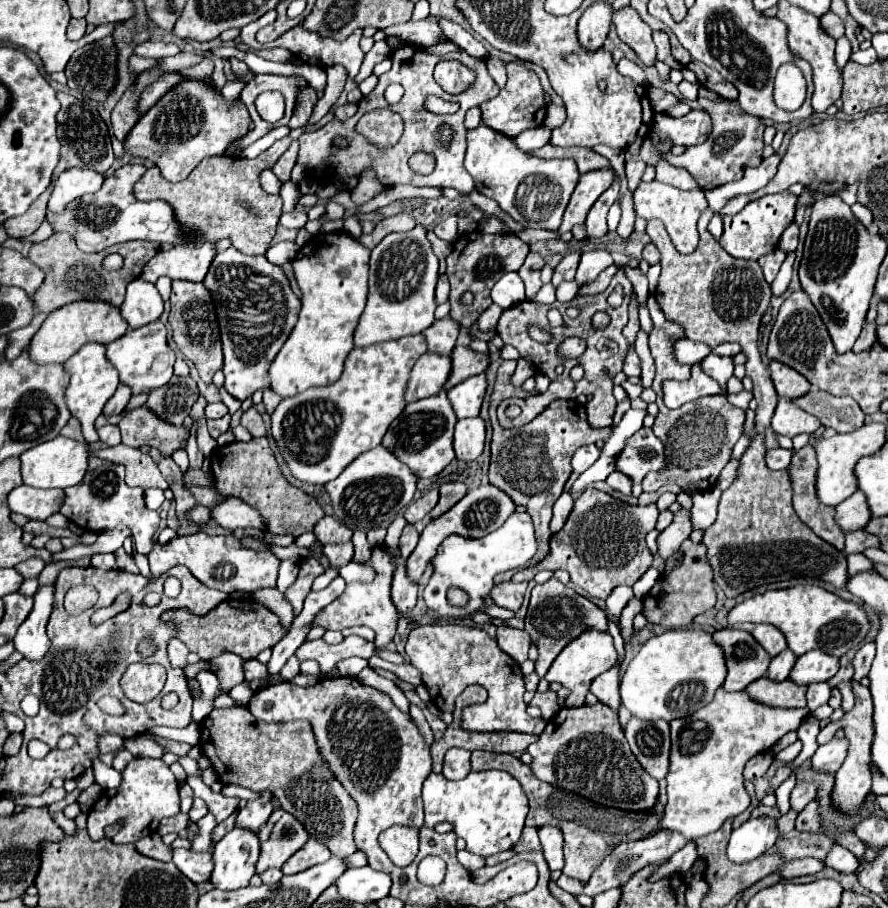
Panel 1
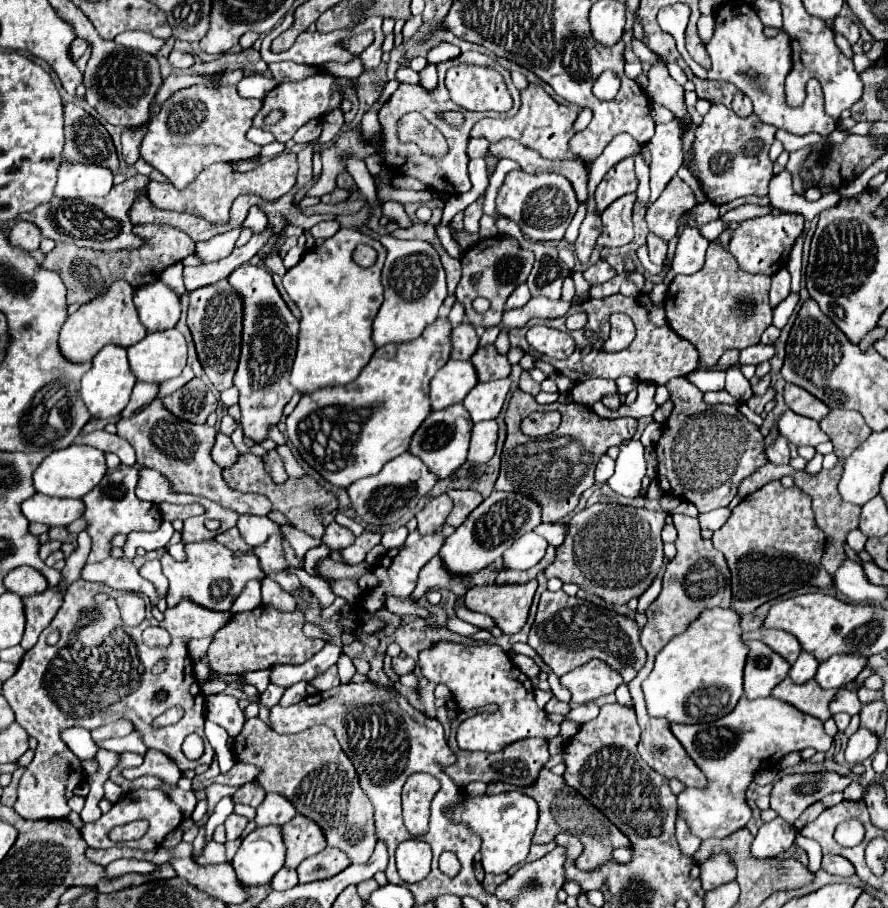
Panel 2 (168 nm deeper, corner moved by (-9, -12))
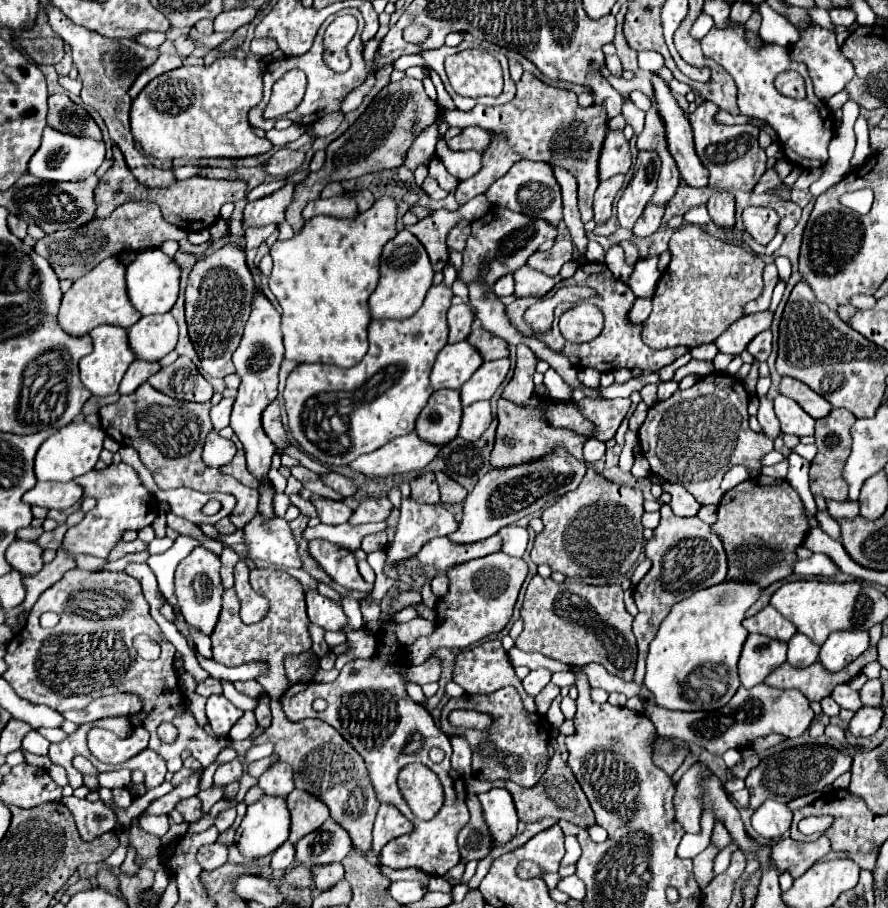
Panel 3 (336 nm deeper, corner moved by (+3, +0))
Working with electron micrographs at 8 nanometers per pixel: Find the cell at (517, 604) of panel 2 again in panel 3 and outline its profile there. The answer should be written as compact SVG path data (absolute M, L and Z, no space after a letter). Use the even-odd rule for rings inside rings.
M496 552L484 558L468 560L448 568L450 588L448 594L436 602L436 628L430 636L420 636L408 648L408 660L412 664L426 662L440 648L468 648L470 644L504 630L512 618L512 610L526 580L528 566L522 558L512 558L504 552Z

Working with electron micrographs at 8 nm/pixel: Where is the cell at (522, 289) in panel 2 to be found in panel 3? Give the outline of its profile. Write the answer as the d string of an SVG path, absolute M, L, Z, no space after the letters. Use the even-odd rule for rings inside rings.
M508 274L508 276L502 276L496 284L494 284L494 294L496 296L510 296L514 292L514 278Z

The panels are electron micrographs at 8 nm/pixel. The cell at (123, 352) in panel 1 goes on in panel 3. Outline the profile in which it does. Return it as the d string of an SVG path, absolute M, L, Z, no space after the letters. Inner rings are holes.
M170 312L142 316L128 330L128 340L136 358L156 362L174 350L178 342L178 324Z

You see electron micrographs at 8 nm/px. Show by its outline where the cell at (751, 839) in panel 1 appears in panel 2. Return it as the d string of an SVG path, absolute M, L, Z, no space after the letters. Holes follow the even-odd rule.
M776 818L768 824L762 824L752 846L750 846L750 854L754 858L766 860L766 858L776 858L778 854L786 852L796 836L796 828L792 824L788 824L784 818Z

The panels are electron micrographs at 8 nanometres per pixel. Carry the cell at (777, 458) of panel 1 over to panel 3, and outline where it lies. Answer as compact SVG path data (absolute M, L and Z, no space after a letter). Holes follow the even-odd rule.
M762 396L760 398L760 408L758 408L758 422L764 428L764 434L768 438L776 438L780 434L780 422L774 414L774 404L770 398Z

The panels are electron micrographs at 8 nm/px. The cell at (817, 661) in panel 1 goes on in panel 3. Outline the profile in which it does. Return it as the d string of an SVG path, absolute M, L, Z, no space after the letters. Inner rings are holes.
M860 630L832 632L832 636L828 636L828 640L824 642L818 660L830 672L836 672L848 666L852 660L856 660L862 652L866 652L868 646L870 646L868 632L860 632Z

